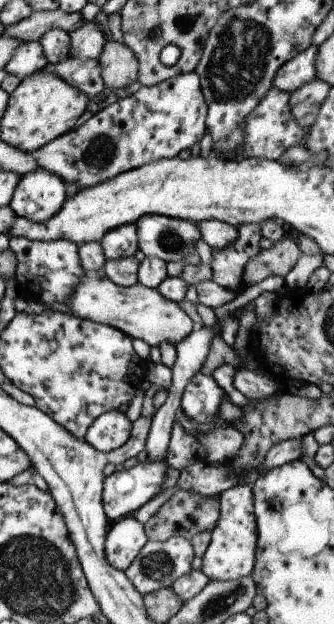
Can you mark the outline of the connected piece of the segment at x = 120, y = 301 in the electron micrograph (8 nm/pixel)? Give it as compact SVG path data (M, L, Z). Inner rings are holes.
M82 275L75 286L75 291L64 304L70 304L69 313L76 318L110 325L131 339L138 338L146 342L150 349L157 348L160 343L176 346L195 327L178 303L164 298L157 288L150 288L140 283L121 287L106 277L99 279Z

